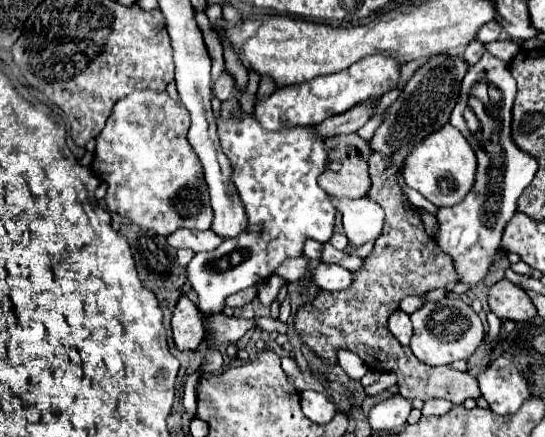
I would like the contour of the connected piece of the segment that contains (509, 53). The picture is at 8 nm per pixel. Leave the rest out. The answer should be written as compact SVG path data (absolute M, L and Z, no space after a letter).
M511 40L486 43L485 48L488 52L505 62L510 62L520 50L520 47Z

